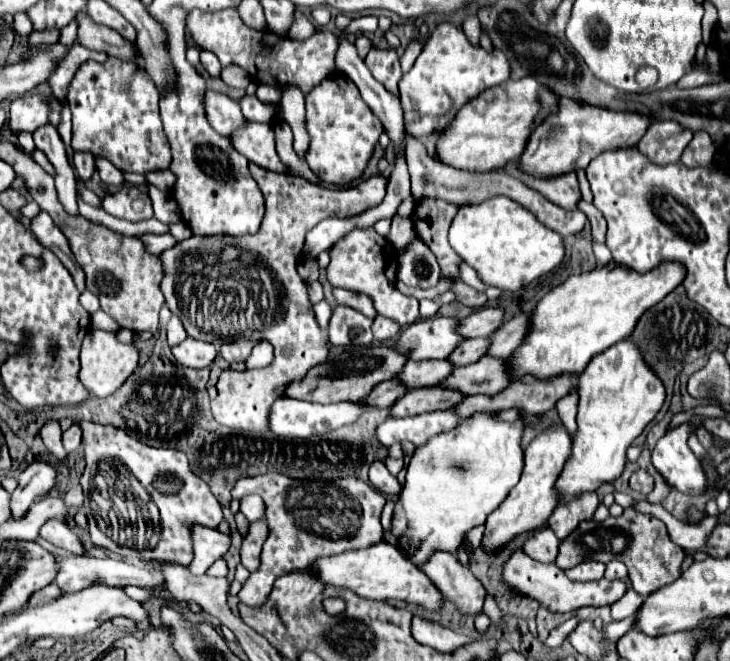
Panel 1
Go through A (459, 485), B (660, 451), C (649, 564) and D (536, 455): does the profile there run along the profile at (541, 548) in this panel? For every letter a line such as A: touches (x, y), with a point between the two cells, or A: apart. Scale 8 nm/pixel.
A: apart
B: apart
C: touches (557, 551)
D: touches (539, 528)

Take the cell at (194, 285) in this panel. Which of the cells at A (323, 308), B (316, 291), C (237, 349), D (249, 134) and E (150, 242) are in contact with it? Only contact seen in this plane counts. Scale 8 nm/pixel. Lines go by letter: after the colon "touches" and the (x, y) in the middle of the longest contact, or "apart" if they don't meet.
A: touches (317, 320)
B: touches (308, 295)
C: touches (245, 338)
D: touches (268, 169)
E: touches (168, 249)

